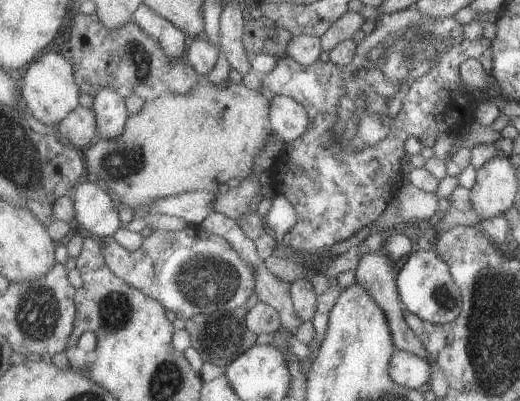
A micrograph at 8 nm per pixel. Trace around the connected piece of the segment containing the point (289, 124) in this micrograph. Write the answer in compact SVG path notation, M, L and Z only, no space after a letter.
M279 95L272 98L270 104L275 133L287 143L305 134L310 118L307 109L300 102L287 95Z

